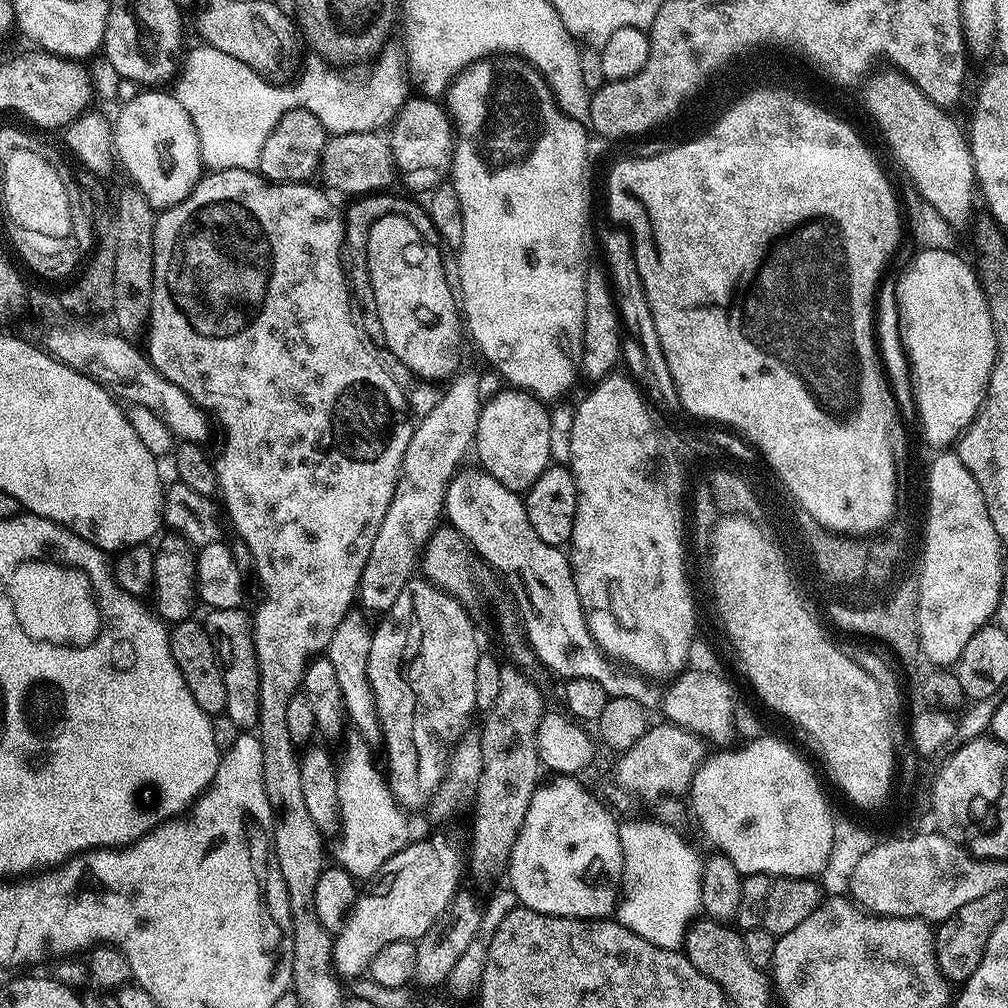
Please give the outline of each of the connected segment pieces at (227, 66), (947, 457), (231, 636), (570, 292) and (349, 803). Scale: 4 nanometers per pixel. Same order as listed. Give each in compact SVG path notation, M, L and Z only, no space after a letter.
M199 47L185 60L183 57L182 67L175 77L174 95L182 106L186 106L190 122L194 122L200 143L200 159L208 170L259 169L262 152L272 131L280 119L295 108L304 108L317 116L329 134L380 132L395 121L409 95L409 81L401 53L399 56L396 52L385 51L375 61L377 64L373 66L368 80L351 80L324 57L312 54L304 64L304 73L285 86L265 80L253 68L246 66L246 62L230 58L230 54L222 54L222 50Z
M944 450L933 456L936 457L928 468L928 568L924 568L924 581L920 588L920 632L930 659L948 660L955 665L966 642L970 642L976 631L996 615L1005 561L1000 557L1002 542L994 530L994 522L990 522L982 490L978 490L978 482L974 482L970 470L962 466L955 451Z
M243 607L230 610L213 608L207 613L208 617L203 617L202 623L210 638L219 646L218 655L226 684L226 714L234 726L241 730L252 730L260 722L260 679L250 616L244 611Z
M482 62L473 65L471 68L465 69L449 87L446 93L446 111L451 116L457 135L458 141L456 144L456 151L453 153L453 167L450 173L450 183L455 188L458 194L458 202L462 210L462 224L464 233L462 234L462 246L458 250L460 266L461 266L461 288L458 291L462 297L462 316L466 321L466 328L472 331L472 340L480 347L480 352L509 380L513 389L528 392L529 395L535 396L541 402L549 402L548 400L556 400L559 396L564 396L576 384L576 379L581 379L582 376L582 356L584 354L584 323L586 322L586 282L584 281L584 274L590 267L588 261L588 252L584 249L584 235L588 232L588 211L592 208L592 184L588 181L588 136L585 125L578 120L571 120L567 115L560 112L555 103L555 97L551 94L551 89L548 87L544 78L538 75L535 71L527 70L523 72L522 69L503 68L500 64L492 64L496 62Z
M352 730L349 733L336 766L340 837L336 840L335 863L357 878L375 877L387 860L410 843L408 820L404 817L407 816L405 809L392 797L385 775L372 762L371 745L359 732Z

